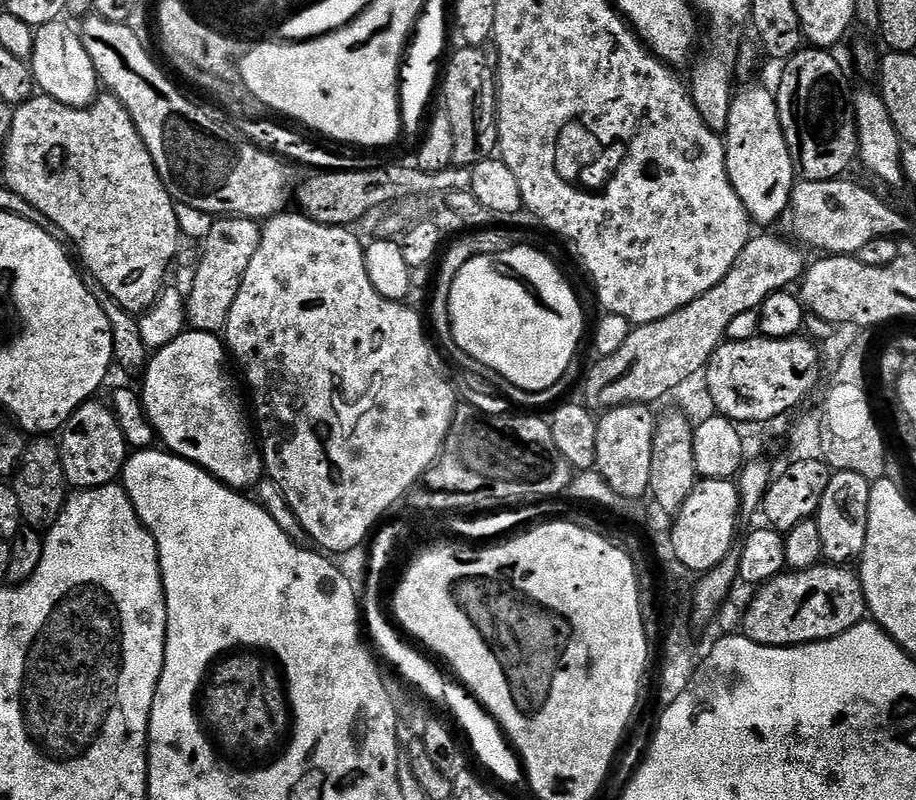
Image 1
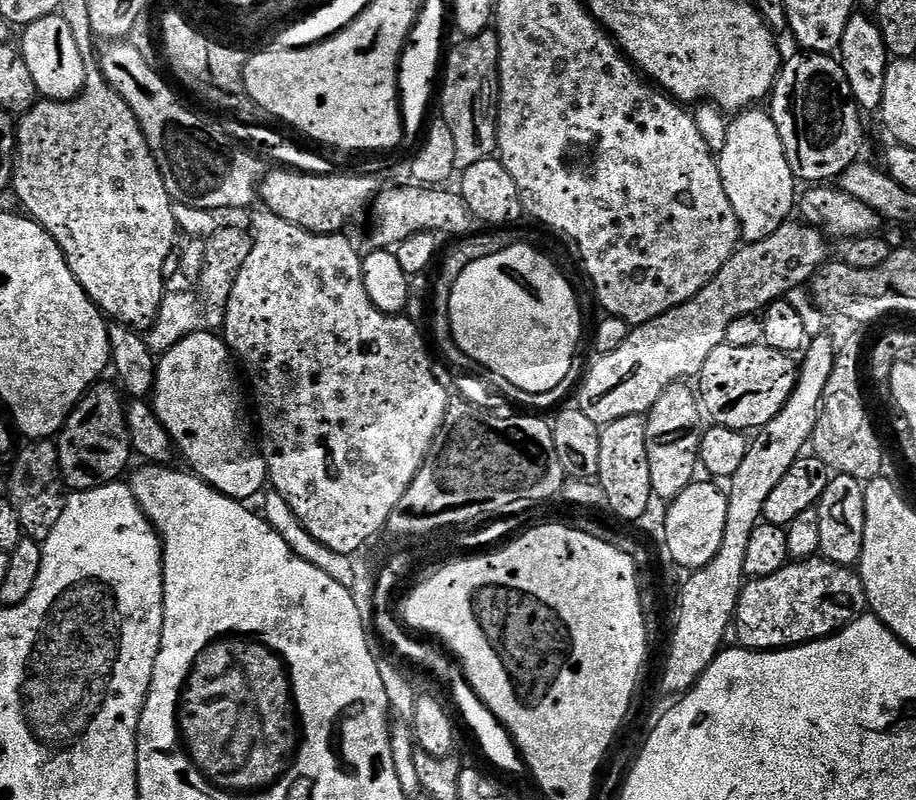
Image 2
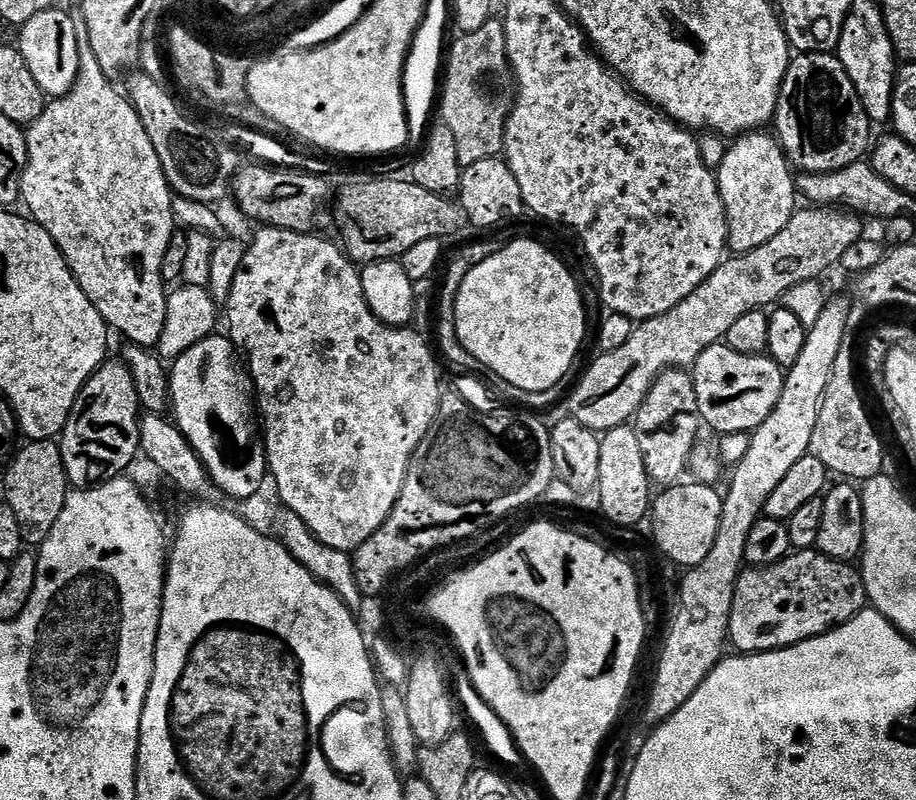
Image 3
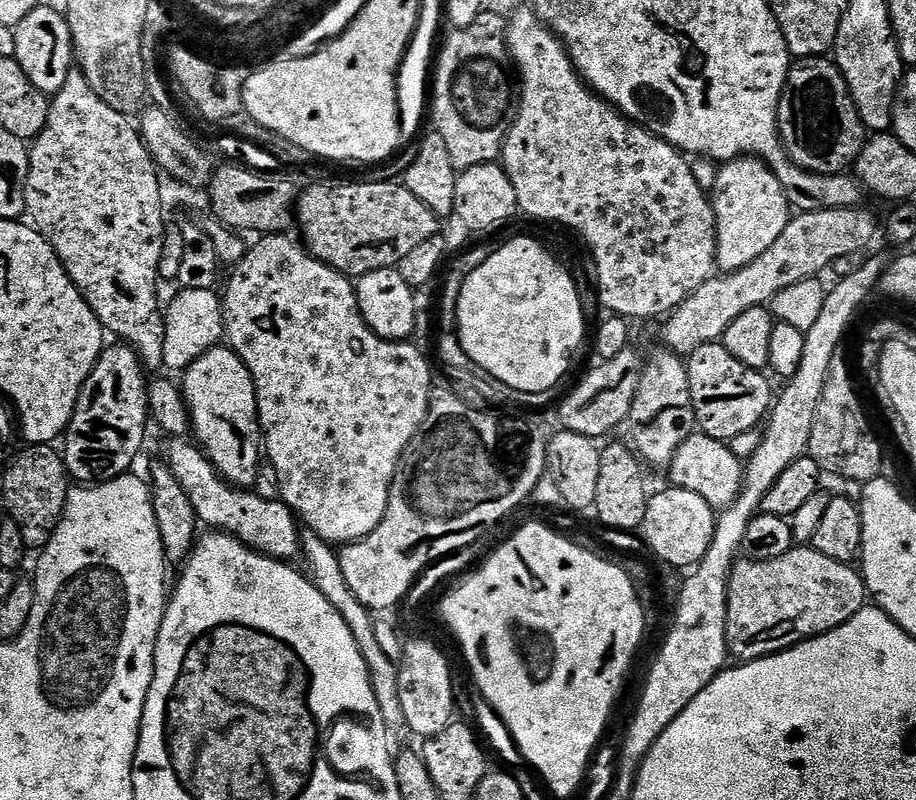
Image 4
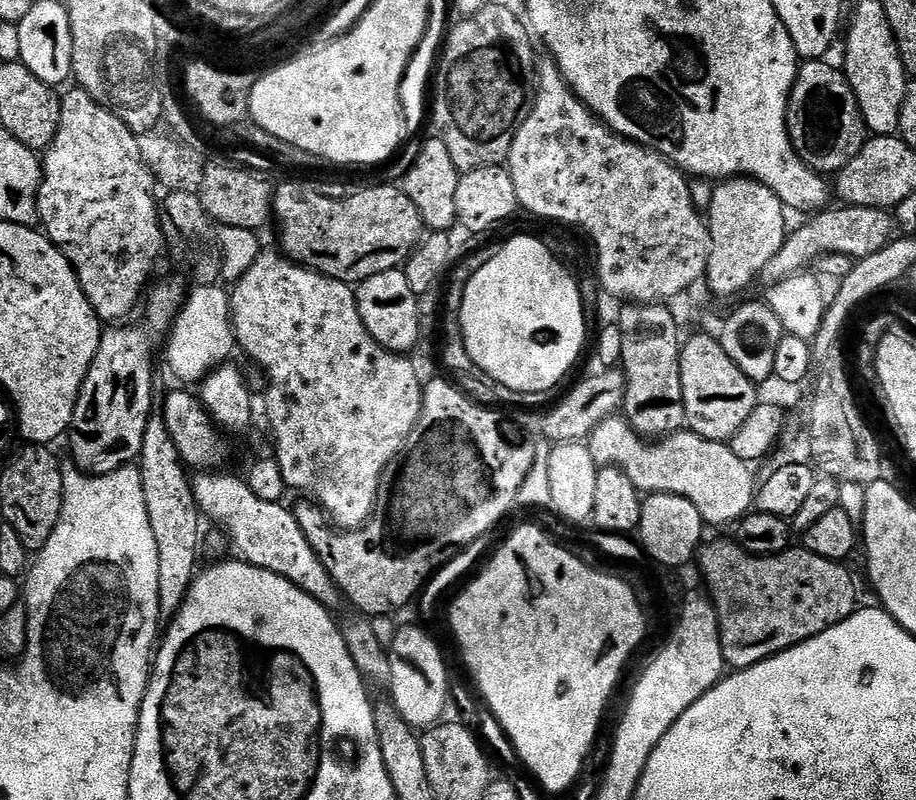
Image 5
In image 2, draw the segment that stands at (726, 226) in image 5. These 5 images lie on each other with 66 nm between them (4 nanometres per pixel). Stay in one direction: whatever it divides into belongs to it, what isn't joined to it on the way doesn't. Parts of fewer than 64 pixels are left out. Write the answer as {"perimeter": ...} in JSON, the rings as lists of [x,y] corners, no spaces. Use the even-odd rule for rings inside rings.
{"perimeter":[[[745,110],[728,125],[728,141],[718,153],[718,163],[726,194],[738,214],[741,237],[747,243],[762,242],[774,230],[789,223],[788,216],[798,204],[798,177],[782,144],[774,118],[760,110]]]}

